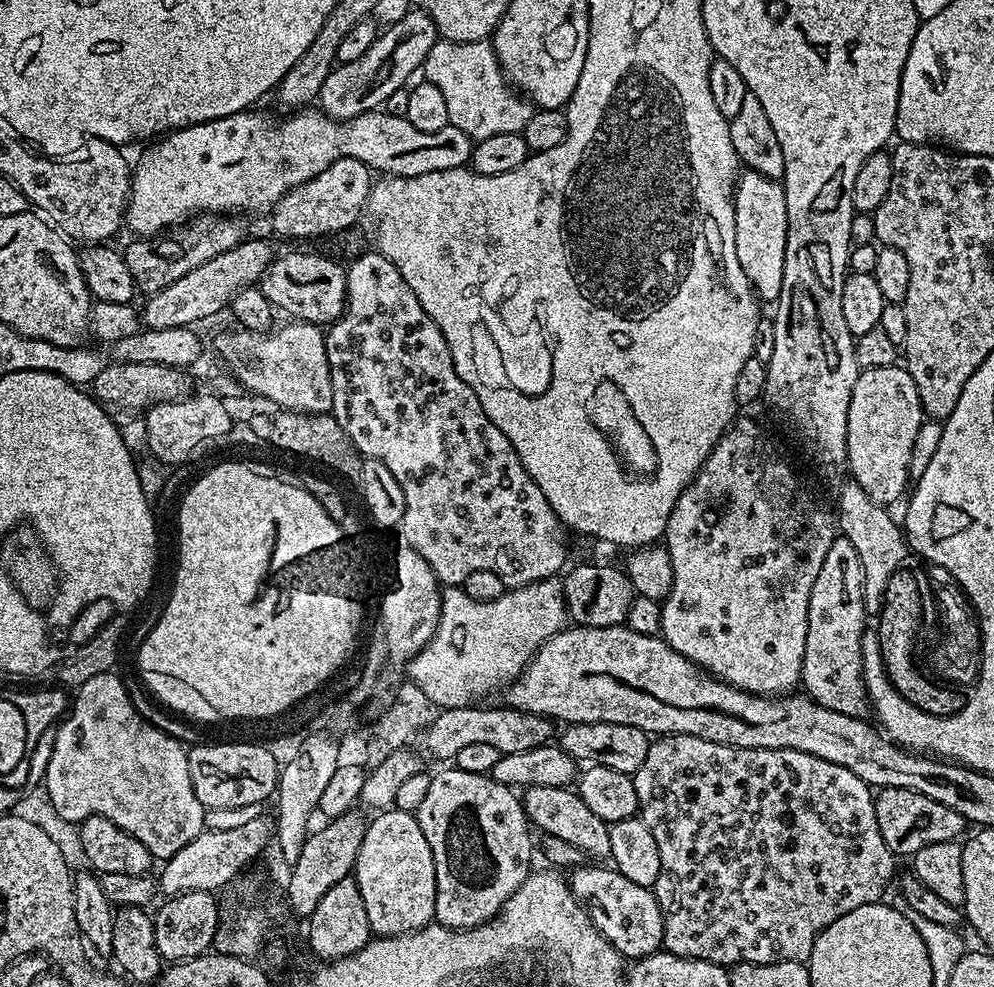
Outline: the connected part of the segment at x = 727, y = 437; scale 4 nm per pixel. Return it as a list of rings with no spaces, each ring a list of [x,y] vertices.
[[[733,419],[728,426],[728,431],[712,447],[712,453],[708,455],[704,465],[696,473],[696,477],[682,490],[668,519],[662,540],[670,554],[670,562],[674,562],[674,586],[660,605],[662,610],[660,636],[678,654],[682,654],[687,660],[704,669],[708,675],[715,676],[717,680],[732,684],[744,692],[753,692],[755,696],[779,698],[791,693],[795,689],[792,687],[800,684],[800,670],[806,648],[810,590],[814,590],[814,578],[818,578],[818,570],[822,570],[826,550],[830,550],[833,540],[838,535],[838,529],[834,523],[833,513],[831,511],[828,513],[812,497],[811,490],[796,477],[795,470],[768,445],[763,430],[752,420],[740,419]]]

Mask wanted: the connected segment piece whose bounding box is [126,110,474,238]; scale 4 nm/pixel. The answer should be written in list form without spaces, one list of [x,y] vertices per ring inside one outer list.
[[[300,110],[285,115],[288,116],[285,120],[275,120],[256,111],[239,112],[226,118],[177,128],[148,146],[153,148],[146,149],[132,168],[132,190],[126,209],[127,227],[132,227],[137,237],[147,238],[159,236],[165,230],[205,212],[268,214],[287,192],[294,190],[294,186],[310,182],[310,178],[322,174],[322,170],[338,158],[358,158],[377,173],[390,176],[417,176],[463,168],[472,158],[474,141],[450,123],[442,130],[434,130],[434,134],[426,134],[410,126],[404,116],[391,116],[383,110],[358,114],[358,118],[349,120],[332,120],[319,110]]]

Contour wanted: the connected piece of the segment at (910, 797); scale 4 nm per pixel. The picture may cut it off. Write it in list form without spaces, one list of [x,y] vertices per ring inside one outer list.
[[[879,789],[874,796],[874,814],[878,820],[878,830],[882,832],[882,842],[886,842],[896,858],[911,858],[918,850],[934,842],[959,841],[965,835],[966,821],[958,810],[950,810],[942,806],[942,802],[934,802],[934,798],[926,798],[926,794],[918,794],[914,790]]]

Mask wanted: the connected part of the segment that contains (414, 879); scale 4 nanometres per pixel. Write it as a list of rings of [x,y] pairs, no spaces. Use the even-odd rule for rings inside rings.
[[[395,806],[381,811],[373,820],[367,821],[368,829],[362,838],[362,846],[358,850],[358,858],[354,869],[354,878],[358,882],[358,890],[362,890],[362,902],[366,905],[366,918],[370,918],[370,926],[377,937],[381,936],[405,936],[416,932],[427,924],[433,923],[436,914],[436,875],[434,874],[434,854],[430,854],[430,842],[426,842],[426,834],[422,834],[422,826],[417,822],[415,815],[411,812],[403,812]]]

